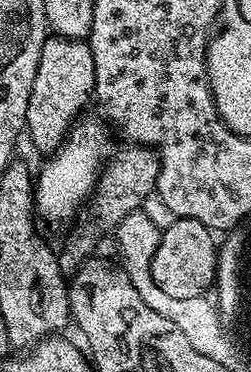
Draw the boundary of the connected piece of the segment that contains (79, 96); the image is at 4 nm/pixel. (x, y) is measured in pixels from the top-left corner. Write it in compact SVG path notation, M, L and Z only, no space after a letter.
M48 37L43 42L37 77L29 93L29 135L39 151L54 153L63 146L72 127L84 114L83 106L95 94L95 70L90 42L82 39Z

